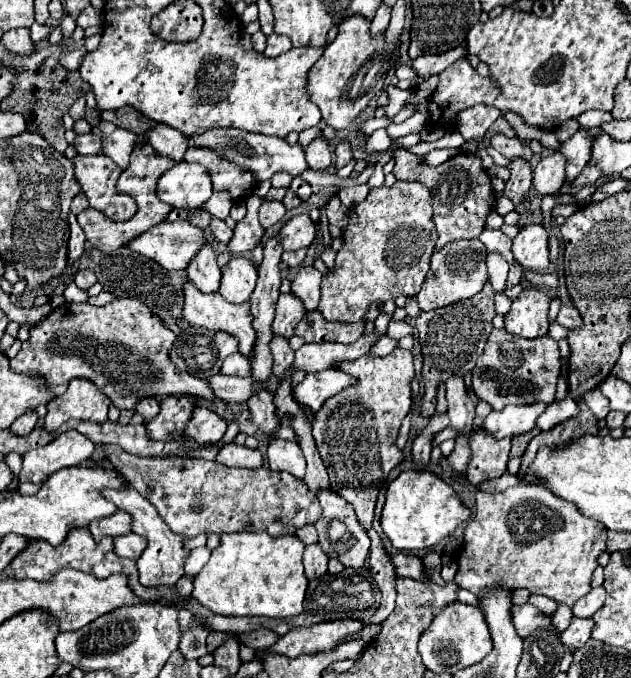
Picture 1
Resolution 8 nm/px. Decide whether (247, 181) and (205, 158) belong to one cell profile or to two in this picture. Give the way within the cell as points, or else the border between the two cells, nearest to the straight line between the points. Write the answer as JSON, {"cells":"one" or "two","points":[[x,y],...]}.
{"cells":"one","points":[[227,168]]}

